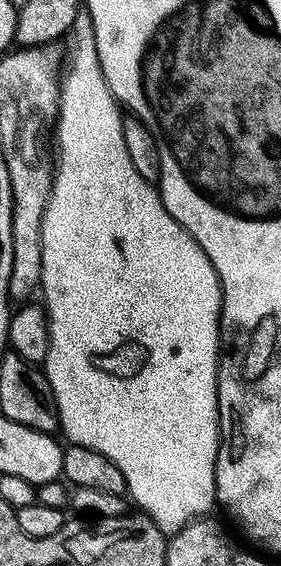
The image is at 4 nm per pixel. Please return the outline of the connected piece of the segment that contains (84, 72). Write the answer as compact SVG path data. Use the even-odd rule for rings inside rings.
M79 17L79 18L78 18L78 20L76 20L76 21L75 21L75 23L74 23L74 26L73 26L73 28L72 28L72 31L73 31L73 35L74 35L74 34L75 34L75 35L74 35L74 37L75 37L75 41L74 41L74 52L72 52L72 53L71 53L71 55L68 55L68 63L69 63L69 59L70 59L70 63L71 63L71 65L72 65L72 66L74 66L74 67L70 67L70 68L68 68L68 69L67 69L67 71L66 71L66 68L65 68L65 71L64 71L64 74L63 74L63 75L62 75L62 76L61 76L61 79L60 79L60 98L59 98L59 100L58 100L58 118L57 118L57 120L56 120L56 135L57 135L57 131L58 131L58 155L57 155L57 151L56 151L56 170L55 170L55 172L54 172L54 188L53 188L53 189L52 189L52 193L51 193L51 194L50 194L50 200L49 200L49 201L48 201L48 205L47 205L47 206L46 206L46 212L45 212L45 213L44 213L44 221L43 221L43 222L42 222L42 285L41 285L41 288L40 288L40 295L43 295L43 297L44 297L44 298L46 298L46 300L44 300L44 306L45 306L45 309L46 309L46 315L47 315L47 316L48 316L48 318L50 318L50 344L49 344L49 345L48 345L48 357L47 357L47 358L46 358L46 362L45 362L45 364L44 364L44 370L45 370L45 372L46 372L46 376L47 376L47 377L48 377L48 381L49 381L49 382L50 382L50 384L51 384L51 385L52 385L52 393L53 393L53 394L54 394L54 396L55 396L55 397L56 397L56 405L57 405L57 406L58 406L58 426L59 426L59 428L60 428L60 431L61 431L61 434L63 434L63 433L64 433L64 434L66 434L66 435L67 435L67 437L68 437L68 438L70 438L70 440L69 440L69 442L70 442L70 443L71 443L71 444L73 444L73 446L76 446L76 447L87 447L87 448L88 448L88 449L96 449L96 453L104 453L104 457L108 457L108 461L112 461L112 462L114 462L114 463L115 463L115 465L116 465L116 469L120 469L120 473L124 473L124 481L125 481L125 482L126 482L126 490L127 490L127 492L128 492L128 495L129 495L129 498L130 498L130 499L131 499L131 500L132 500L132 503L133 503L133 499L132 499L132 498L134 498L134 503L135 503L135 505L136 505L136 506L138 506L138 507L135 507L135 508L137 508L137 510L138 510L138 511L139 511L139 512L141 512L141 514L143 514L143 515L147 515L147 516L148 516L148 517L149 517L149 519L150 519L150 520L152 520L152 521L153 521L153 522L154 522L154 523L155 523L155 524L156 524L156 526L157 526L157 527L159 527L159 528L160 528L160 530L162 530L162 533L163 533L163 535L165 535L165 536L167 536L167 537L169 537L169 536L171 536L171 535L175 535L175 533L177 533L177 532L178 532L178 530L180 530L180 529L181 529L181 527L185 527L185 526L186 526L186 524L188 524L188 523L191 523L191 521L193 521L193 520L194 520L194 519L201 519L201 518L203 518L203 516L205 516L205 515L206 515L206 514L207 514L207 512L209 512L209 511L206 511L206 510L208 510L208 509L209 509L209 507L210 507L210 506L211 506L211 507L212 507L212 508L213 508L213 507L214 507L214 506L215 506L215 503L216 503L216 492L215 492L215 490L214 490L214 466L215 466L215 465L216 465L216 461L217 461L217 460L218 460L218 444L219 444L219 442L220 442L220 436L219 436L219 434L218 434L218 357L219 357L219 354L220 354L220 324L221 324L221 321L222 321L222 286L221 286L221 285L220 285L220 281L219 281L219 280L218 280L218 274L217 274L217 273L216 273L216 269L215 269L215 268L214 268L214 266L213 266L213 265L212 265L212 261L208 261L208 257L207 257L207 256L206 256L206 254L205 254L205 253L204 253L204 249L200 249L200 245L199 245L199 244L198 244L198 243L197 243L197 242L196 242L196 240L195 240L195 239L194 239L194 238L193 238L193 237L192 237L192 236L190 236L190 234L188 234L188 233L187 233L187 232L186 232L186 231L185 231L185 229L184 229L184 228L182 228L182 226L180 226L180 225L179 225L179 223L178 223L178 222L177 222L177 221L176 221L176 220L175 220L175 219L174 219L174 218L172 218L172 216L171 216L171 215L170 215L170 214L169 214L169 213L168 213L168 209L167 209L167 208L166 208L166 207L165 207L165 206L164 206L164 205L163 205L163 204L162 204L162 196L161 196L161 195L159 195L159 193L158 193L158 189L157 189L157 186L155 186L155 184L152 184L152 183L149 183L149 182L148 182L148 181L144 181L144 177L140 177L140 173L136 173L136 165L132 165L132 157L128 157L128 148L127 148L127 147L126 147L126 146L125 146L125 145L124 145L124 133L123 133L123 132L122 132L122 121L123 121L123 118L124 118L124 115L123 115L123 112L122 112L122 111L121 111L121 110L120 110L120 105L119 105L119 103L117 103L117 102L116 102L116 101L115 101L115 99L114 99L114 95L113 95L113 93L111 93L111 91L110 91L110 90L109 90L109 89L108 89L108 81L104 81L104 73L103 73L103 72L102 72L102 70L101 70L101 69L100 69L100 65L99 65L99 64L98 64L98 54L97 54L97 53L96 53L96 41L95 41L95 40L94 40L94 26L92 26L92 25L91 25L91 23L90 23L90 21L89 21L89 18L86 18L86 17Z

